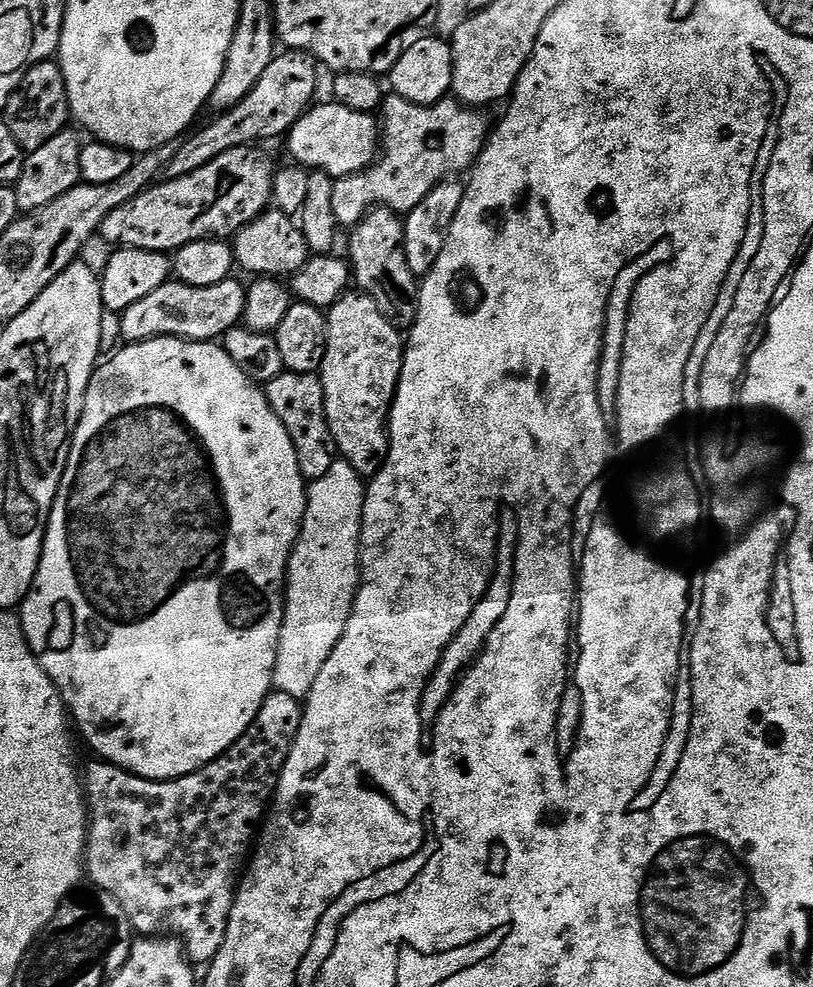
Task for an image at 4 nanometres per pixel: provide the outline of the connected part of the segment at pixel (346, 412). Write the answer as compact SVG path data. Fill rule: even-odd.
M359 290L349 291L335 300L331 308L327 309L326 319L328 345L318 375L324 391L328 429L335 451L342 459L350 466L354 466L359 476L371 478L388 459L388 411L392 409L392 400L396 397L406 340L401 329L390 323L378 310L375 302Z

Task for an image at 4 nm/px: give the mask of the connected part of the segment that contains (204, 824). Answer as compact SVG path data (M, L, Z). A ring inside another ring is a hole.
M275 690L268 693L264 699L262 710L250 722L246 734L230 746L214 762L202 766L194 774L186 774L177 780L147 780L141 776L132 776L117 764L110 764L106 760L99 758L93 759L93 764L83 769L82 787L88 806L88 841L84 847L84 867L86 869L87 879L93 880L95 887L99 891L110 894L122 906L126 918L131 922L133 929L141 937L147 938L160 933L168 933L173 937L179 938L188 954L189 960L196 966L207 966L212 963L212 959L222 950L222 942L226 942L226 926L230 918L230 910L236 901L236 889L242 879L242 873L250 859L250 853L254 848L254 841L258 835L258 829L269 811L270 805L276 795L276 787L280 781L282 770L286 766L286 758L292 749L294 738L298 734L298 726L302 722L302 704L301 701L294 699L290 694L277 692Z

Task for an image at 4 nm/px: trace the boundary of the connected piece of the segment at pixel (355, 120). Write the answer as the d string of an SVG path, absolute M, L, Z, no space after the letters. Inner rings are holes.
M335 102L317 103L305 112L286 137L288 152L297 165L339 178L368 167L378 156L378 120L370 112L355 112Z

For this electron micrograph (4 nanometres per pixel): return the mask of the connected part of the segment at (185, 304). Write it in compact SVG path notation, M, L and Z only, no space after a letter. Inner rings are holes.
M236 278L218 282L218 286L186 286L179 282L163 284L119 313L120 336L125 345L159 336L177 336L179 340L193 342L219 341L231 328L241 323L245 291L245 285L240 285Z

